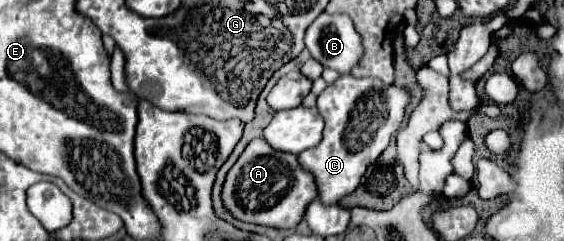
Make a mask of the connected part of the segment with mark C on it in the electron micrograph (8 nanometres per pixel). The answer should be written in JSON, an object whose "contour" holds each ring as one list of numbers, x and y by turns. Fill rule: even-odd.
{"contour":[[344,74,336,82,326,86,326,90,318,96,318,110,326,122,320,146,314,146,312,150,304,150,298,154,302,166,314,174,320,190,318,198,324,204,336,204,340,202,340,198,356,190,366,168,384,152,392,134,400,128,408,104,410,94,406,88,384,86,382,82,378,82,378,78,354,78,350,74],[354,106,356,106,356,142,350,142,346,126],[348,142,356,144,356,148,348,148]]}

